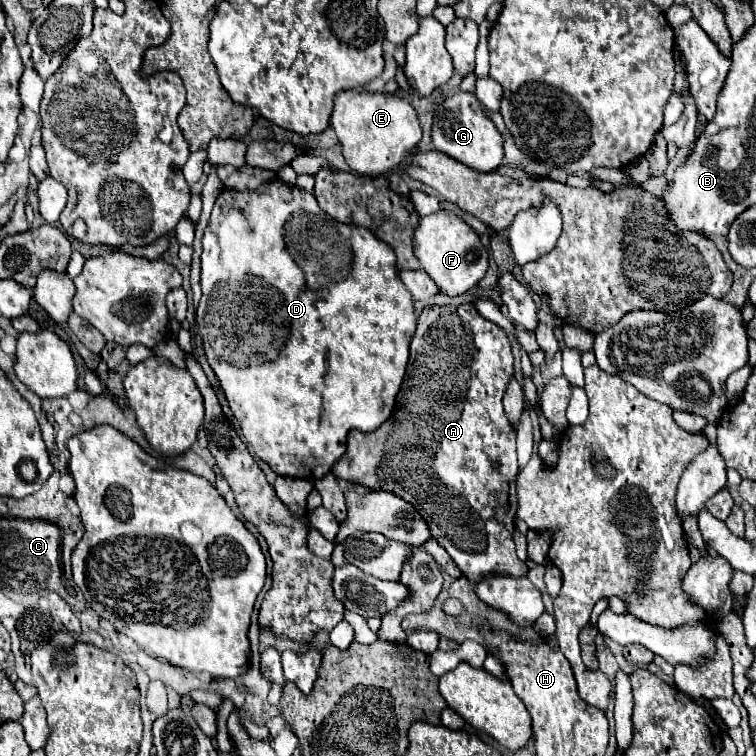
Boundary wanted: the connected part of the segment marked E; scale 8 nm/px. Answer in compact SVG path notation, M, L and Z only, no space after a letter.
M359 90L339 92L335 96L331 126L337 132L349 168L367 176L381 176L393 170L421 140L421 128L413 106L403 98L381 92L375 94Z

